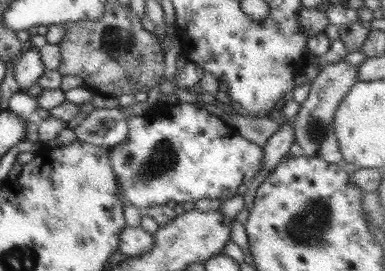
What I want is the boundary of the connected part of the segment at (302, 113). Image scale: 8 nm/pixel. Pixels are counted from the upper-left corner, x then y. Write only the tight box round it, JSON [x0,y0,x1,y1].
[292,60,359,164]

